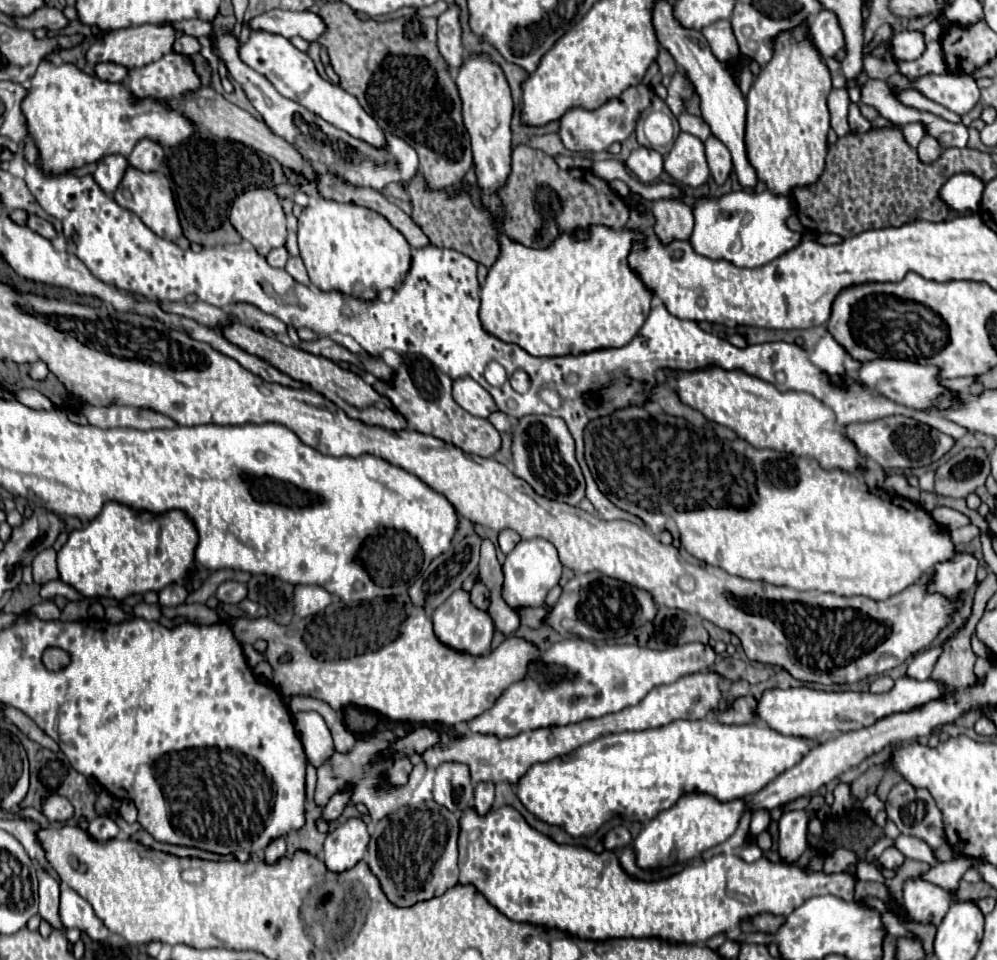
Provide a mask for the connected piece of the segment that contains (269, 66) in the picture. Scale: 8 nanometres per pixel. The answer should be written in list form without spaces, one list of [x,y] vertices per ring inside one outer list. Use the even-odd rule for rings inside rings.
[[[252,31],[250,39],[246,45],[240,47],[240,57],[242,61],[252,67],[254,71],[258,71],[260,75],[264,75],[280,95],[300,103],[302,107],[306,107],[308,111],[320,115],[322,119],[326,119],[328,123],[336,125],[338,129],[348,131],[352,137],[358,137],[362,141],[368,141],[376,147],[384,145],[384,133],[378,127],[378,123],[360,107],[358,99],[352,97],[350,93],[346,93],[342,87],[332,85],[330,81],[324,81],[316,67],[314,61],[298,51],[286,37],[282,35],[272,35],[266,31]]]

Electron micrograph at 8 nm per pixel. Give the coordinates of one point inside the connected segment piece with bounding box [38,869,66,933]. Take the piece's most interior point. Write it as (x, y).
(49, 892)

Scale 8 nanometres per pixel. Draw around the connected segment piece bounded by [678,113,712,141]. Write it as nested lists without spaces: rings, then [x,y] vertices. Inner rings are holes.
[[[682,113],[678,117],[678,121],[680,121],[680,129],[682,131],[692,133],[692,135],[696,135],[702,141],[706,141],[712,135],[710,133],[710,127],[706,125],[706,121],[702,117],[696,117],[696,115],[690,115],[690,113]]]

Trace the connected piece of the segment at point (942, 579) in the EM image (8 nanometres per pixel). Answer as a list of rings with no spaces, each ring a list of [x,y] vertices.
[[[954,553],[950,561],[934,565],[934,579],[928,585],[928,591],[938,591],[950,599],[958,593],[968,591],[976,583],[978,557],[972,553]]]

